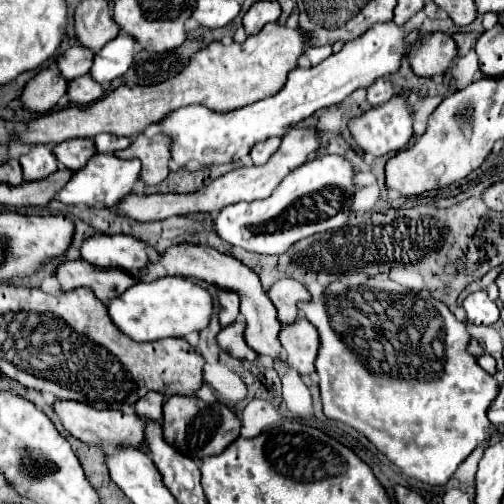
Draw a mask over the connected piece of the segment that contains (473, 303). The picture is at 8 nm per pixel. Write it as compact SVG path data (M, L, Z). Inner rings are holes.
M473 292L465 298L463 308L467 312L467 322L489 326L499 320L499 308L489 300L487 292Z

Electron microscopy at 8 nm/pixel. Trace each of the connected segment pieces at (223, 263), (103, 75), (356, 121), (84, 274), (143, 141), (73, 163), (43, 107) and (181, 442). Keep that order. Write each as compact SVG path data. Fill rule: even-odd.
M181 244L169 248L165 254L161 254L159 262L151 262L145 268L145 276L141 280L151 282L161 276L183 276L183 278L195 278L195 280L205 280L209 284L215 284L223 290L237 292L241 298L241 314L245 316L247 330L245 330L245 340L247 344L257 350L257 354L267 354L271 358L281 358L281 342L279 342L279 332L281 332L281 322L277 320L277 310L265 290L261 288L259 276L247 268L243 262L239 262L233 256L225 256L217 250L211 250L209 246L193 246L193 244Z
M119 34L95 54L89 74L99 84L107 84L123 76L131 68L133 54L135 54L135 40L129 34Z
M397 94L389 102L385 102L381 106L375 106L375 108L367 110L361 116L351 118L349 120L349 132L355 140L355 144L361 146L361 150L365 154L371 154L375 158L383 156L383 154L389 154L389 152L403 150L407 146L407 142L411 140L411 136L413 136L413 116L411 116L407 96Z
M85 260L65 262L57 268L57 280L61 282L61 290L89 288L103 302L111 302L127 288L137 284L137 278L117 270L117 268L97 268Z
M139 134L131 142L129 148L115 152L117 158L139 158L143 162L141 170L141 180L145 184L159 184L167 178L169 174L169 138L165 134L155 134L155 136L145 136Z
M89 138L65 140L57 146L53 146L53 154L55 154L57 162L61 162L65 168L77 172L95 154L95 146L93 146L93 140L89 140Z
M51 66L51 68L41 70L37 76L33 76L25 84L19 100L25 110L45 114L59 102L65 90L67 90L67 82L59 74L59 70Z
M171 396L163 404L163 438L189 458L205 458L223 452L239 436L239 428L241 422L233 414L233 410L221 402L207 406L199 398Z

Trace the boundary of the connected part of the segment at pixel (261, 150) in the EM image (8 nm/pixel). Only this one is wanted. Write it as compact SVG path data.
M267 138L263 142L257 142L253 148L251 148L251 158L253 158L253 164L265 164L271 154L281 146L281 138Z

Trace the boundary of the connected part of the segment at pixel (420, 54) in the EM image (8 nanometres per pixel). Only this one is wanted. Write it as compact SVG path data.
M433 32L427 38L419 38L417 46L409 50L407 58L417 76L435 76L445 74L453 58L457 56L457 46L451 36L443 32Z

